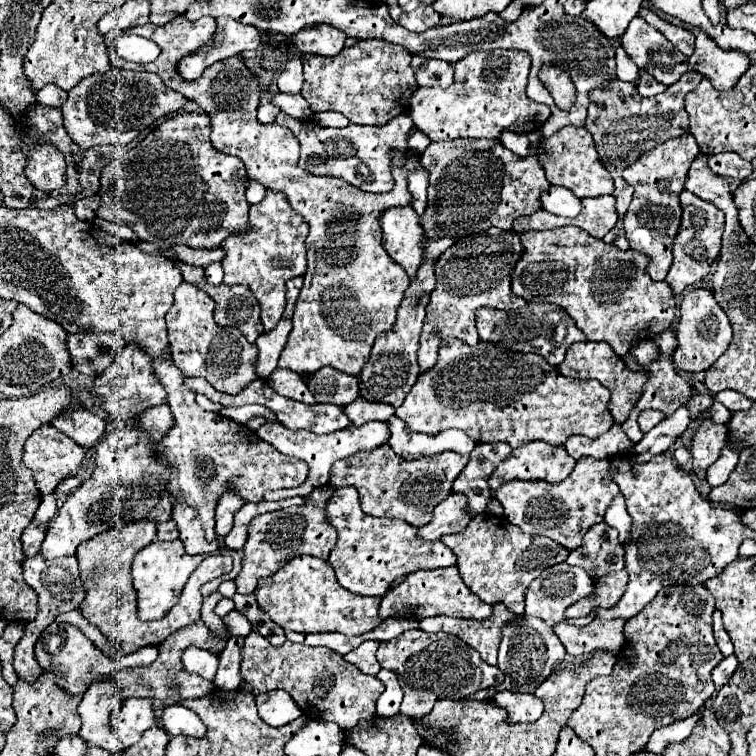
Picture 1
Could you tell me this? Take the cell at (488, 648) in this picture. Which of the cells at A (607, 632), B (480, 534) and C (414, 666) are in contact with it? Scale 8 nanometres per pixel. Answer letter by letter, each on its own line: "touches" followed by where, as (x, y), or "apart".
A: apart
B: touches (506, 608)
C: touches (461, 641)

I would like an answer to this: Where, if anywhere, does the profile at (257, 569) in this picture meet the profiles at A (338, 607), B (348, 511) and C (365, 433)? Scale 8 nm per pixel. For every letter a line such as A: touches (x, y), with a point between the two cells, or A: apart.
A: touches (284, 565)
B: touches (331, 524)
C: touches (316, 488)

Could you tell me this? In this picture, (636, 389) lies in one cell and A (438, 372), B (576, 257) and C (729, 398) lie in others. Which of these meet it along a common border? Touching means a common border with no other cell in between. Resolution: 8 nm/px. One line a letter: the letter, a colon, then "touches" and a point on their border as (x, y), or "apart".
A: touches (596, 380)
B: touches (608, 344)
C: apart

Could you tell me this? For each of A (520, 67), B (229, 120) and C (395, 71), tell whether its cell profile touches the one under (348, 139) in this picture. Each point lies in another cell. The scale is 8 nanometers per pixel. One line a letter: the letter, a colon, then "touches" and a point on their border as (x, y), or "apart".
A: touches (411, 118)
B: touches (337, 176)
C: touches (380, 125)

